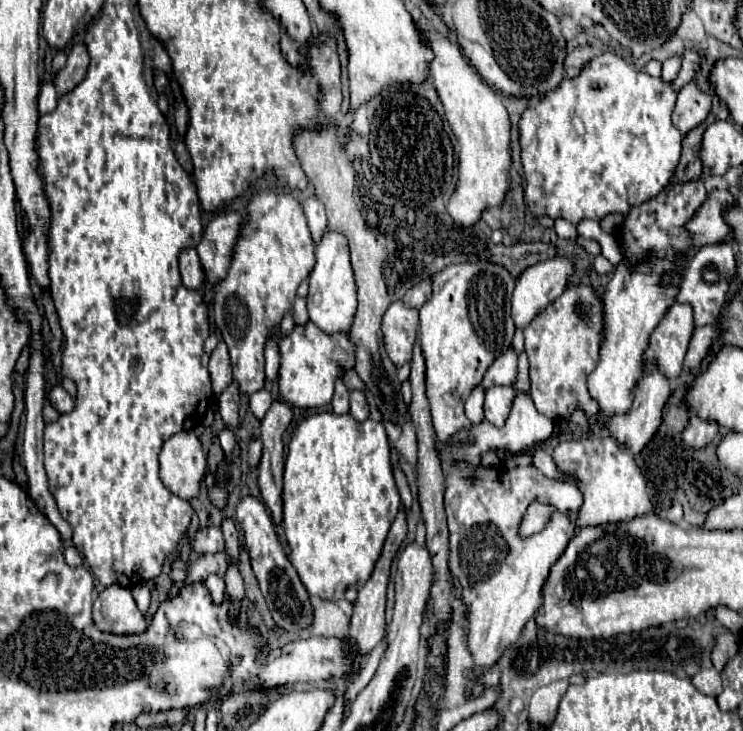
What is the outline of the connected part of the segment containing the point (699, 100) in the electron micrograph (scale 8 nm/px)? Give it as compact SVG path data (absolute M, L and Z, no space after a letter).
M692 81L678 93L676 99L676 107L672 113L672 121L678 127L678 131L682 135L686 135L688 131L692 131L694 127L698 127L708 111L712 107L712 97L702 93Z

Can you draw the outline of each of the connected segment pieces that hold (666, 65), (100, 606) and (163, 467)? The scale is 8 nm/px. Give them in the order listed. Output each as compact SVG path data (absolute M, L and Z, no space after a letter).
M670 57L670 59L666 59L666 61L662 63L662 79L664 79L666 83L670 83L670 81L678 75L680 63L682 63L680 57Z
M110 585L98 593L92 605L94 623L100 631L130 635L146 631L144 615L140 613L130 589L120 585Z
M194 431L170 437L160 451L160 479L180 499L192 499L202 487L206 455Z

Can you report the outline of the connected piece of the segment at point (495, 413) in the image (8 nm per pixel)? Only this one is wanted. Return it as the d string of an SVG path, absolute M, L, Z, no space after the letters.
M498 385L486 391L486 403L484 403L486 419L496 427L502 427L502 423L506 421L512 409L514 397L516 397L516 389L512 385Z

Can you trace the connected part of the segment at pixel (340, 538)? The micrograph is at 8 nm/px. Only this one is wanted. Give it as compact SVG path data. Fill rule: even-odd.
M312 415L302 421L290 439L288 457L284 461L282 529L290 561L306 589L320 599L332 601L336 593L344 593L352 585L362 585L372 575L390 523L400 509L400 495L392 477L390 445L382 425L374 425L374 421L342 425L338 419L334 425L334 415L324 415L322 425L320 417L322 415Z

